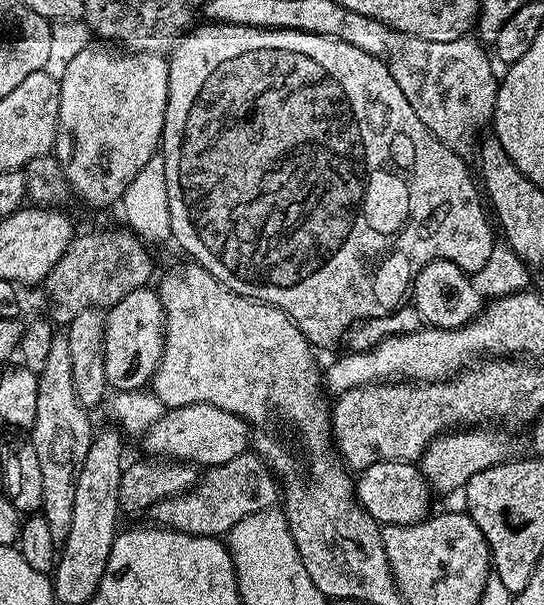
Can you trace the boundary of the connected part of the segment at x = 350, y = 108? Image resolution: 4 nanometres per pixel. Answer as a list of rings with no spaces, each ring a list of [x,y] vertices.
[[[209,22],[209,40],[225,48],[223,60],[209,74],[207,88],[197,90],[195,94],[207,98],[203,104],[207,104],[209,116],[209,158],[203,158],[203,148],[207,146],[207,140],[203,142],[203,130],[189,130],[185,146],[160,154],[167,174],[167,206],[171,210],[172,239],[177,240],[178,246],[189,258],[235,294],[283,309],[317,350],[335,347],[340,340],[342,343],[346,339],[354,325],[387,315],[404,305],[417,272],[432,260],[450,260],[466,274],[483,269],[495,245],[495,228],[487,215],[478,181],[471,168],[469,173],[468,166],[461,161],[464,160],[462,153],[451,151],[435,138],[435,134],[431,134],[431,130],[427,130],[427,126],[423,126],[423,122],[419,122],[419,114],[415,114],[415,110],[411,110],[411,102],[403,98],[403,90],[399,90],[395,78],[389,73],[388,63],[380,55],[365,53],[357,46],[323,34],[216,22]]]

